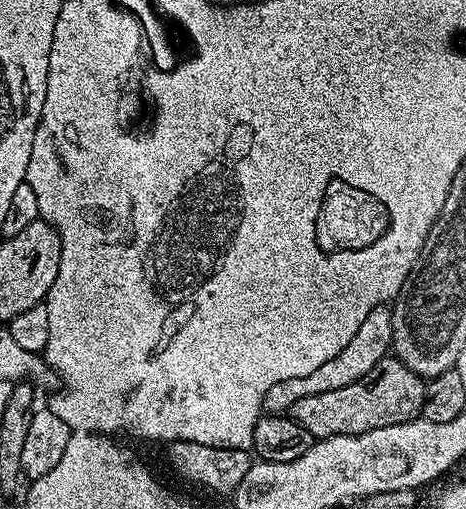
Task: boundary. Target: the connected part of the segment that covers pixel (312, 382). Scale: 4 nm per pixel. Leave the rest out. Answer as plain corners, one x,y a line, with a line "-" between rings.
372,313
363,322
363,327
353,333
353,341
333,357
333,361
325,361
325,365
320,365
318,369
313,369
309,377
293,377
289,381
277,381
277,385
271,386
269,393
265,393
263,398
263,411
269,415
281,415
290,412
291,407
301,397
310,397
312,393
329,393
329,389
345,389
345,385
353,385
373,365
377,365
388,354
391,346
391,316
387,313

